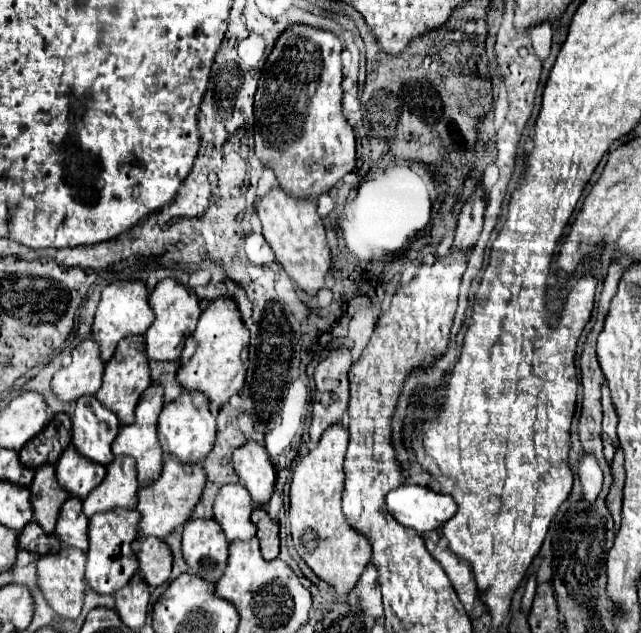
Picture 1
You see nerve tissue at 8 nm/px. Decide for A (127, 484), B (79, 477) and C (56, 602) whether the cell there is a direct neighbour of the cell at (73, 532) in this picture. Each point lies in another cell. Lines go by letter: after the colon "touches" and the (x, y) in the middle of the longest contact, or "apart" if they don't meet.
A: touches (82, 511)
B: touches (75, 497)
C: touches (74, 547)

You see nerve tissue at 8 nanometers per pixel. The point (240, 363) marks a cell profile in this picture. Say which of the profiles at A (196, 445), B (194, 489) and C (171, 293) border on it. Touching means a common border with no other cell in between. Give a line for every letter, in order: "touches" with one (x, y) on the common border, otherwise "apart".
A: touches (201, 395)
B: apart
C: touches (188, 335)

